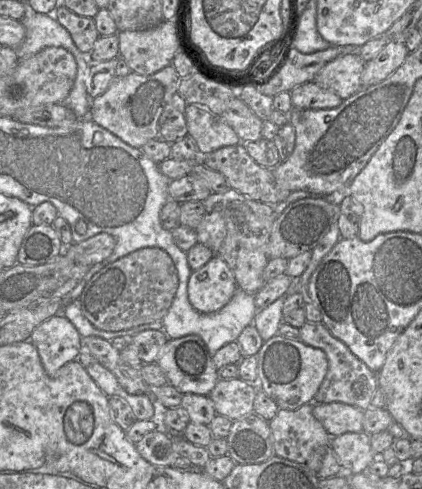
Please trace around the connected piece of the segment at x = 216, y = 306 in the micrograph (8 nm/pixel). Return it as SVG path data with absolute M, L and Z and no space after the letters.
M214 255L204 266L193 270L188 281L188 298L192 307L200 313L213 313L224 307L237 290L232 270L218 255Z

